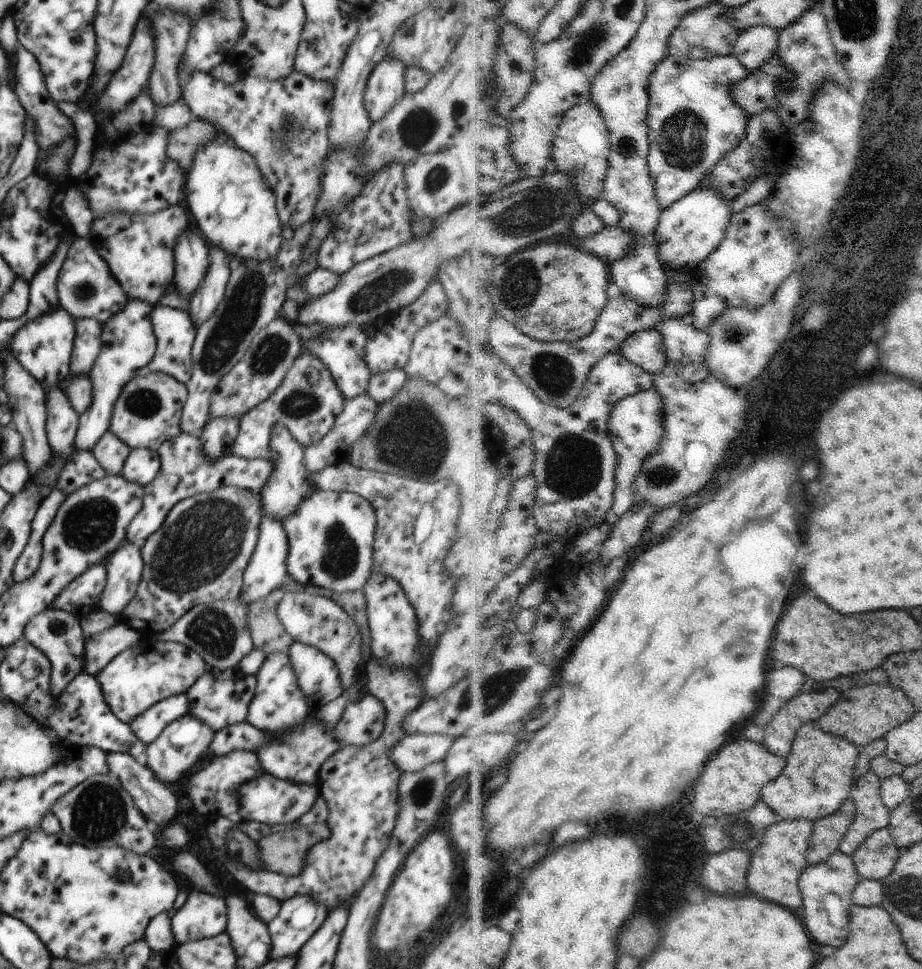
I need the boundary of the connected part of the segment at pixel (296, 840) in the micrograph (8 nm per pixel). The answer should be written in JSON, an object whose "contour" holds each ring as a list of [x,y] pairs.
{"contour":[[[326,822],[304,825],[301,827],[286,827],[282,831],[275,829],[269,836],[261,838],[256,844],[259,849],[259,860],[264,867],[268,867],[276,876],[295,877],[302,869],[305,856],[309,854],[311,846],[322,842],[330,836],[330,829]]]}

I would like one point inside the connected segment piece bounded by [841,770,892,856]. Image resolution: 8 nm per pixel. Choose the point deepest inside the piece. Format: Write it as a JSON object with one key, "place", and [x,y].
{"place":[873,814]}

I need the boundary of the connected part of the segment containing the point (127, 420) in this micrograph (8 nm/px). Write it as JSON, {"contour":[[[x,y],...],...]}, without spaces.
{"contour":[[[163,372],[136,374],[119,392],[112,407],[109,431],[113,432],[124,444],[132,449],[150,449],[157,451],[168,439],[178,436],[182,407],[186,402],[186,385],[173,376]]]}

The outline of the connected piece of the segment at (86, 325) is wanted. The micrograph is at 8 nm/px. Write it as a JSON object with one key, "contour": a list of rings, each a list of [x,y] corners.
{"contour":[[[78,319],[75,321],[76,336],[73,353],[69,364],[70,373],[74,377],[89,378],[89,372],[100,354],[101,324],[94,319]]]}

